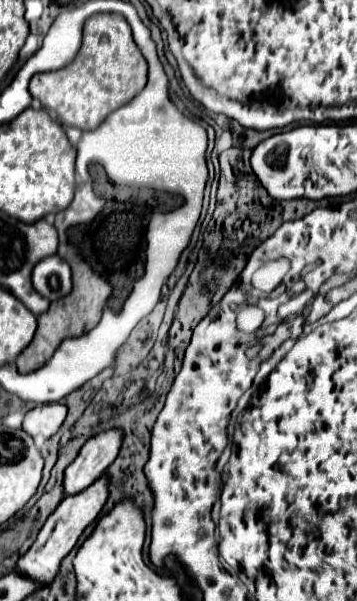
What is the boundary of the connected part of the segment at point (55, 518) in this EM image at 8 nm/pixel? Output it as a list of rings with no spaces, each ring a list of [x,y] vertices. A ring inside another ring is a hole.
[[[101,475],[97,481],[93,481],[87,489],[83,489],[77,495],[69,495],[61,501],[61,505],[47,517],[45,525],[41,527],[35,543],[31,545],[31,549],[19,559],[17,563],[17,571],[25,573],[31,579],[41,581],[43,585],[51,583],[53,577],[59,571],[59,563],[63,561],[63,557],[77,545],[81,533],[97,519],[97,515],[101,513],[101,509],[105,507],[109,499],[109,481],[105,481],[105,475]]]

